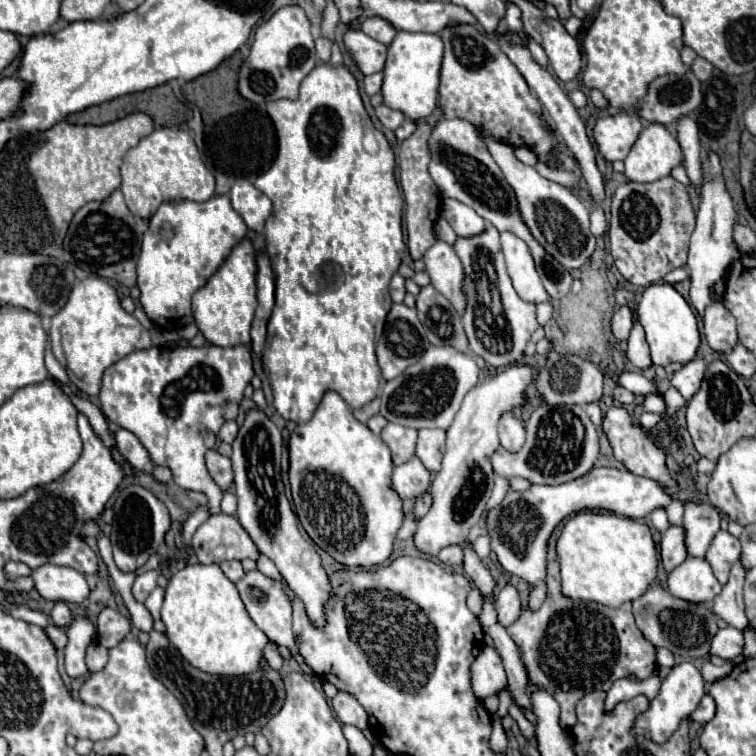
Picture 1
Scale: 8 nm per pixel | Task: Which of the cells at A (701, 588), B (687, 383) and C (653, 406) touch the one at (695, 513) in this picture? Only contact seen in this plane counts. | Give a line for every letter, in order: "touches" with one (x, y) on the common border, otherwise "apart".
A: touches (696, 556)
B: apart
C: apart

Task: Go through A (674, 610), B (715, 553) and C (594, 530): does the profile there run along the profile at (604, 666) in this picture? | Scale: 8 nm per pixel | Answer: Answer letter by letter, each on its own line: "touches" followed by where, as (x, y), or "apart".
A: touches (638, 628)
B: apart
C: touches (581, 600)

